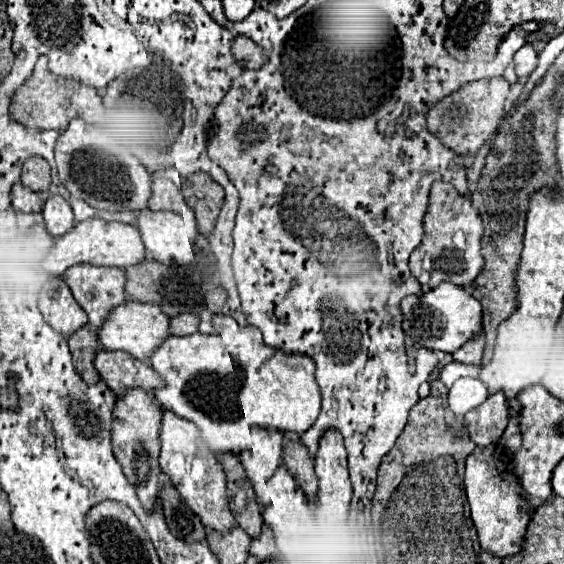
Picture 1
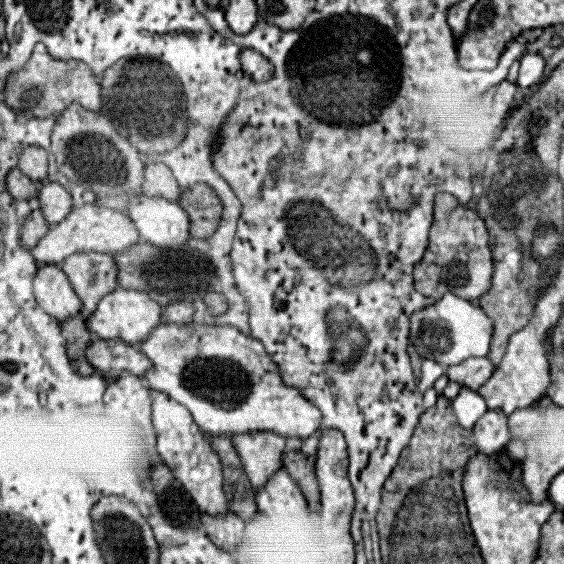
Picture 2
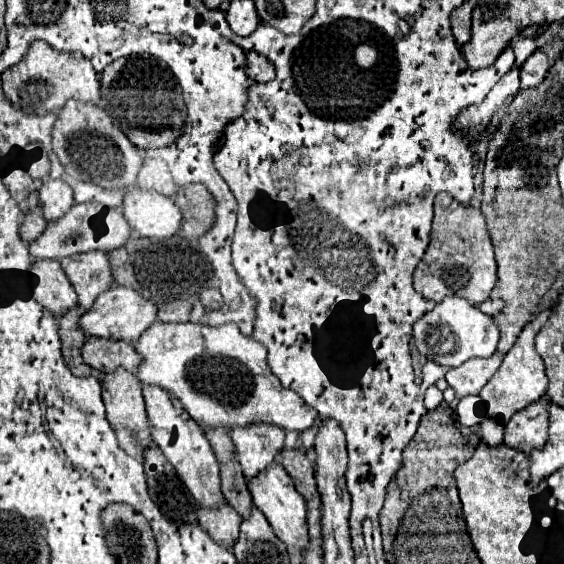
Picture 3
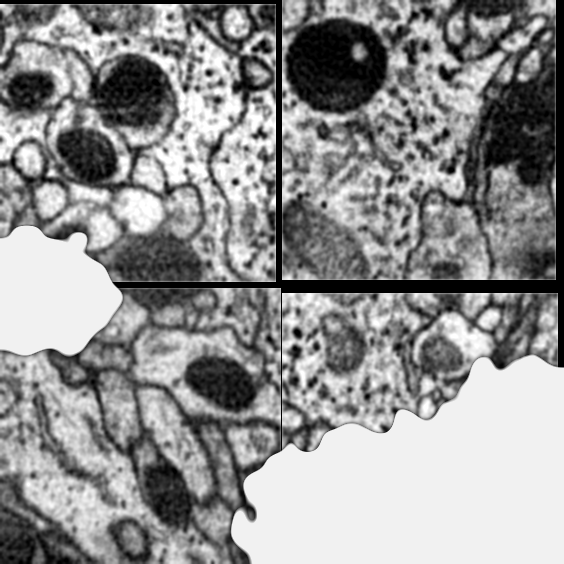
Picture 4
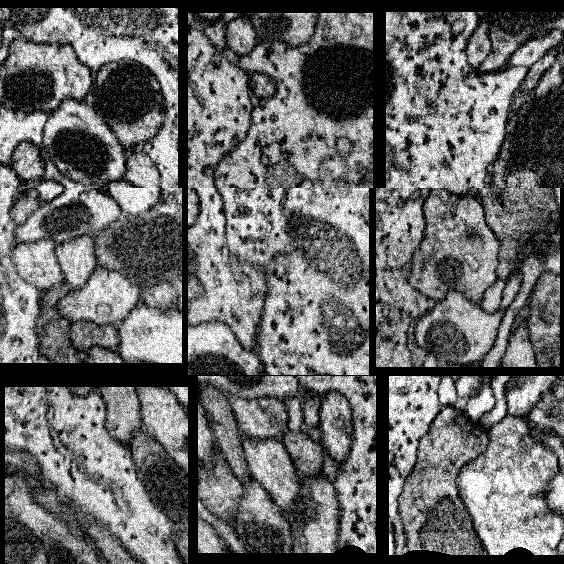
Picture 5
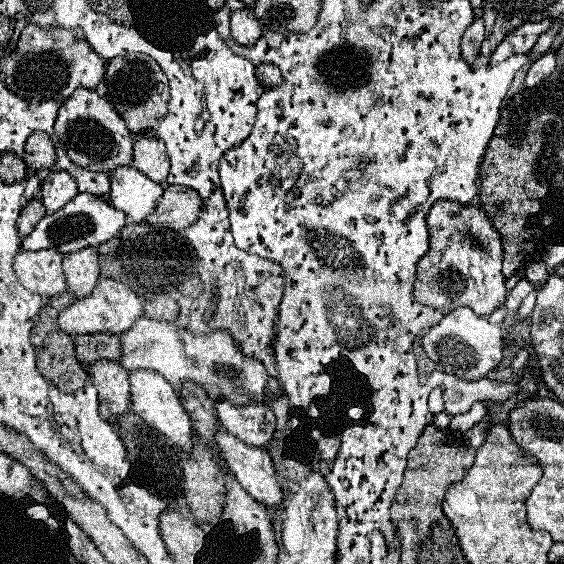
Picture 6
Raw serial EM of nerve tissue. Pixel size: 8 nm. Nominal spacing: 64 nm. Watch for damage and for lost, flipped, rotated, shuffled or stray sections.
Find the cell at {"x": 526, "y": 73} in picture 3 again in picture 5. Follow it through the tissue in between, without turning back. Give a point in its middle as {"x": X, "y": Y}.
{"x": 552, "y": 80}

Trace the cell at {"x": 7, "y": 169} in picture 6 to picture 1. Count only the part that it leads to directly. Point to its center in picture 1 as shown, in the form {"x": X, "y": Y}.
{"x": 24, "y": 200}

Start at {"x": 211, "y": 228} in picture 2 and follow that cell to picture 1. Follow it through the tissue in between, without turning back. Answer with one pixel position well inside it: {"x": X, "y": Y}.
{"x": 199, "y": 192}

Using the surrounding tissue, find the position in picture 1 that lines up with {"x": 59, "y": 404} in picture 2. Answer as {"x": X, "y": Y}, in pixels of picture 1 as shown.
{"x": 62, "y": 414}

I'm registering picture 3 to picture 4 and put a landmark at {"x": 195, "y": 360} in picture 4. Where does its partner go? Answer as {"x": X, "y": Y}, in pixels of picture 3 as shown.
{"x": 197, "y": 355}

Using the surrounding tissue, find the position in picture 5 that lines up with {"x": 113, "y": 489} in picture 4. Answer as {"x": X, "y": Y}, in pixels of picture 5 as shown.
{"x": 120, "y": 494}

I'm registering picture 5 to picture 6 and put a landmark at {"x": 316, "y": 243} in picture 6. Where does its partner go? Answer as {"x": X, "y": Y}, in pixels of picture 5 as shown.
{"x": 309, "y": 242}

